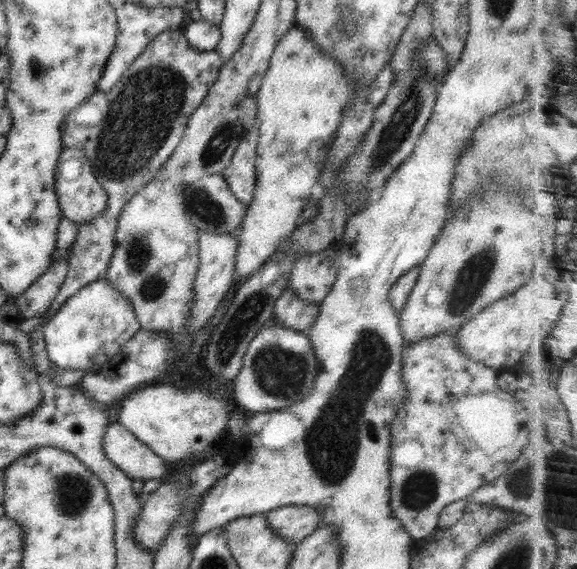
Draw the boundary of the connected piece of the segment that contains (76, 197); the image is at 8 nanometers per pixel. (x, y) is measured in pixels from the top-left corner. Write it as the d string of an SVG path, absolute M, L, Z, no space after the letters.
M63 148L60 155L59 167L55 173L55 189L59 207L63 218L67 218L77 225L94 220L107 207L107 192L100 187L91 161L87 159L83 151L77 148Z

